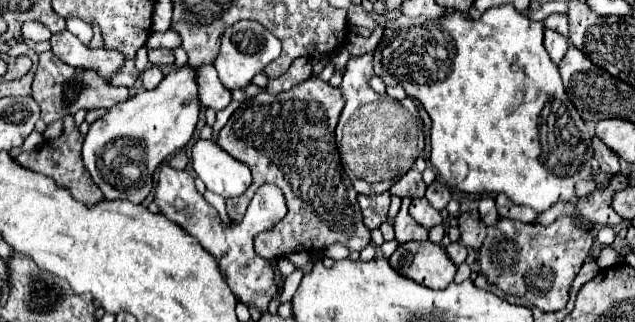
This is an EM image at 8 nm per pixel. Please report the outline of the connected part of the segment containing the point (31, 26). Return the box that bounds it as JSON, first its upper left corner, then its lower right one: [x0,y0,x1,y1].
[23,20,51,42]

